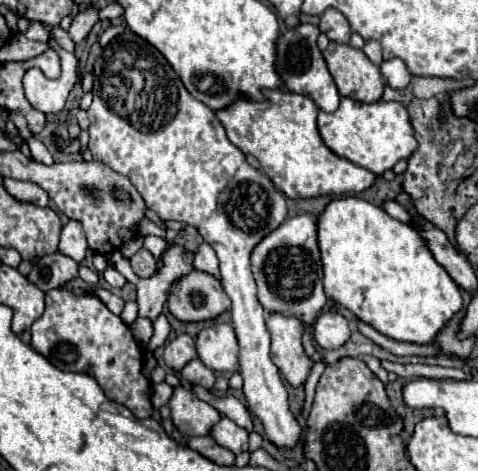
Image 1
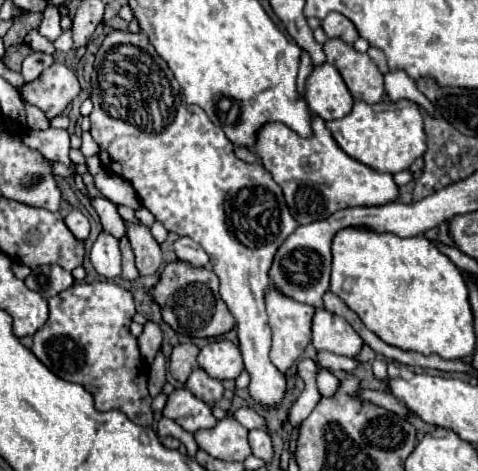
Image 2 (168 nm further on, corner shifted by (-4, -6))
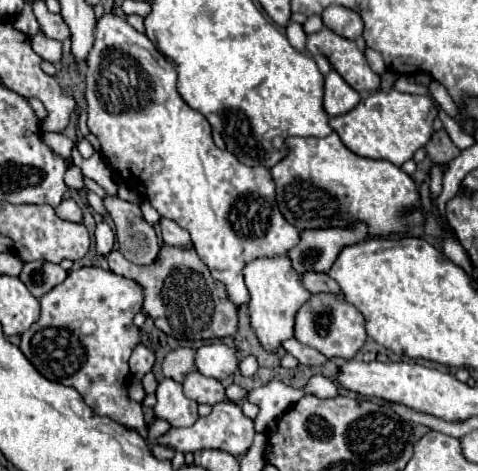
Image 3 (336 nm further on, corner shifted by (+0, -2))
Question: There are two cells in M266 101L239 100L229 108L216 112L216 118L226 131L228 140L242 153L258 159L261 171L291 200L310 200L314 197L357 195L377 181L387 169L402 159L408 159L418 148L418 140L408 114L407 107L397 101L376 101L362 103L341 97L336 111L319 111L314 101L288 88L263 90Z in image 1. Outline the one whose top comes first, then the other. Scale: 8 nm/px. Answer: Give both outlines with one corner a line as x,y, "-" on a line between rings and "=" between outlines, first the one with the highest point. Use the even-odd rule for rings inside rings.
285,87
263,90
263,95
266,101
239,100
229,108
215,111
216,118
224,126
228,140
242,153
253,155
258,159
261,171
271,179
285,198
310,200
314,197
357,195
373,187
377,181
376,174
336,155
326,147
317,126
319,109
314,101
=
341,97
336,111
318,112
317,126
326,147
336,155
372,171
376,176
393,169
398,161
410,158
418,148
407,107
397,101
362,103
351,97

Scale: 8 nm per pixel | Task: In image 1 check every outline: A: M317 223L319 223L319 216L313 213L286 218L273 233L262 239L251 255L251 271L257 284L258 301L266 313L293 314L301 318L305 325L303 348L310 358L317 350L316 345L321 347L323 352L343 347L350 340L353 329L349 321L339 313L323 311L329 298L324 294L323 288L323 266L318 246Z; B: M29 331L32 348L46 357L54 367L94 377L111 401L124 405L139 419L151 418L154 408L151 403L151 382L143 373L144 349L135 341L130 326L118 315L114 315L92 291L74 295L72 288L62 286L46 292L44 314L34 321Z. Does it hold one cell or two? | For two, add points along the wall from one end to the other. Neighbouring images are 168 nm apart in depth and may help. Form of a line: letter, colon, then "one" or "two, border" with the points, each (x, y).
A: two, border (323, 311), (312, 323), (311, 337), (316, 344)
B: one

